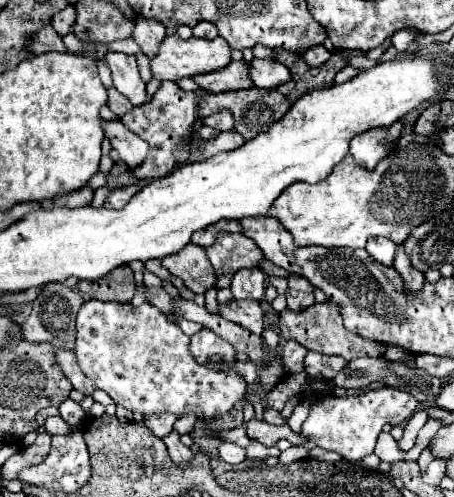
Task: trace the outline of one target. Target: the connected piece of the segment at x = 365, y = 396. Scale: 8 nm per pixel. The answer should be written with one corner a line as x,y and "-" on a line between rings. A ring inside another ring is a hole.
383,386
379,390
367,390
355,396
325,396
317,398
309,408
309,418
305,420
305,436
309,442
315,442
319,448
333,450
345,460
361,460
373,454
377,436
385,424
407,422
417,410
417,400
399,388

